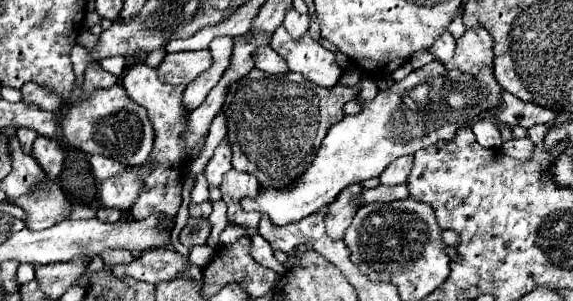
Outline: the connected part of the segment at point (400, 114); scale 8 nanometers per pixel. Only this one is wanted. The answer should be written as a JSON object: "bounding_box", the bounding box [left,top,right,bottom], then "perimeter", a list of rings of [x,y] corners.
{"bounding_box":[242,61,502,225],"perimeter":[[[432,61],[390,89],[380,91],[374,101],[362,105],[358,115],[348,115],[332,125],[316,159],[296,185],[282,191],[260,189],[258,197],[242,201],[242,209],[266,213],[276,225],[296,223],[330,205],[344,187],[378,177],[394,159],[414,155],[418,149],[428,149],[438,141],[450,141],[456,129],[468,125],[482,111],[498,107],[500,95],[502,87],[486,65],[472,77],[450,71],[440,61]]]}

